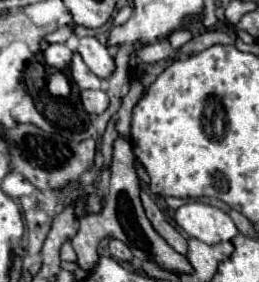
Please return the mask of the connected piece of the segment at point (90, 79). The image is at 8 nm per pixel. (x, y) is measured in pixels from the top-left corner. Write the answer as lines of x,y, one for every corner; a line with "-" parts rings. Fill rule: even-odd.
79,53
73,55
71,77
73,77
75,85
77,85
81,91
83,91
83,89
101,89
101,79
89,71
89,67
83,63
83,59
81,59

